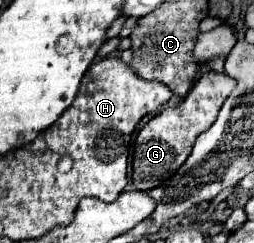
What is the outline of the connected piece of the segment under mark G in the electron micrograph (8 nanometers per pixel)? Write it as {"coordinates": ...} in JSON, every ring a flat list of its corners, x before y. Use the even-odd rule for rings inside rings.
{"coordinates":[[205,71,201,79,193,85,189,95,179,101,175,107,161,111,155,115,137,135,135,139,135,149,133,149,133,185,137,189,149,191,165,183,189,157,193,143,197,135,207,131,215,119,217,113,223,105,223,101,229,97,233,91,235,83,229,79,225,73,215,73,215,71]]}

